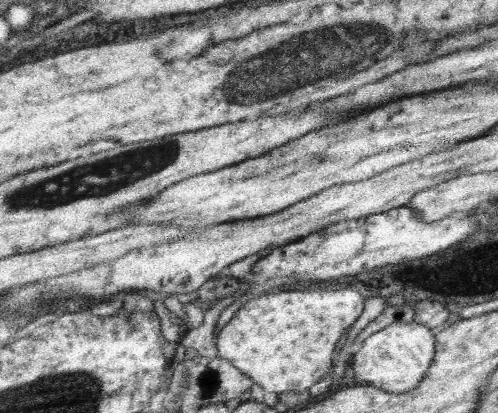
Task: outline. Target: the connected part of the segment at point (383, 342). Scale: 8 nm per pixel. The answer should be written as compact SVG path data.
M414 321L395 322L373 332L351 356L349 376L358 384L373 385L395 394L413 390L435 356L434 330Z

